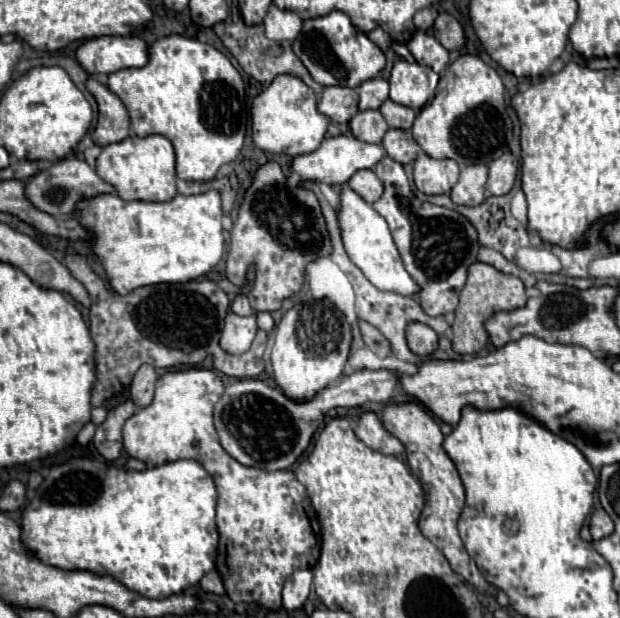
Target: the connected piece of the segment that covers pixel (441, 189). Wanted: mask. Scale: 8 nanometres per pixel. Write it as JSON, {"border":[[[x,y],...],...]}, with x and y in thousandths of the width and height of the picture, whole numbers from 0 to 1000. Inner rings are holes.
{"border":[[[674,248],[668,261],[668,296],[684,316],[716,316],[739,293],[739,264],[729,257],[697,257]]]}

